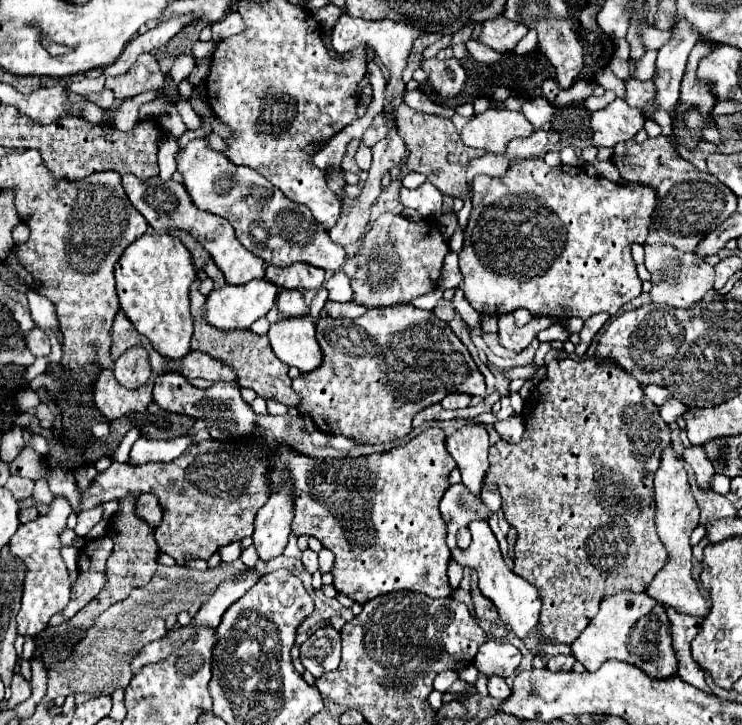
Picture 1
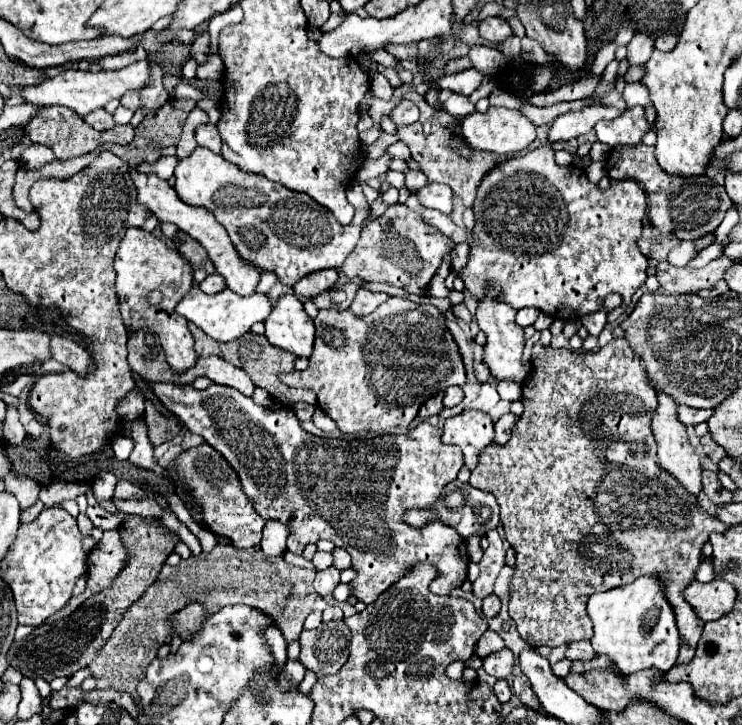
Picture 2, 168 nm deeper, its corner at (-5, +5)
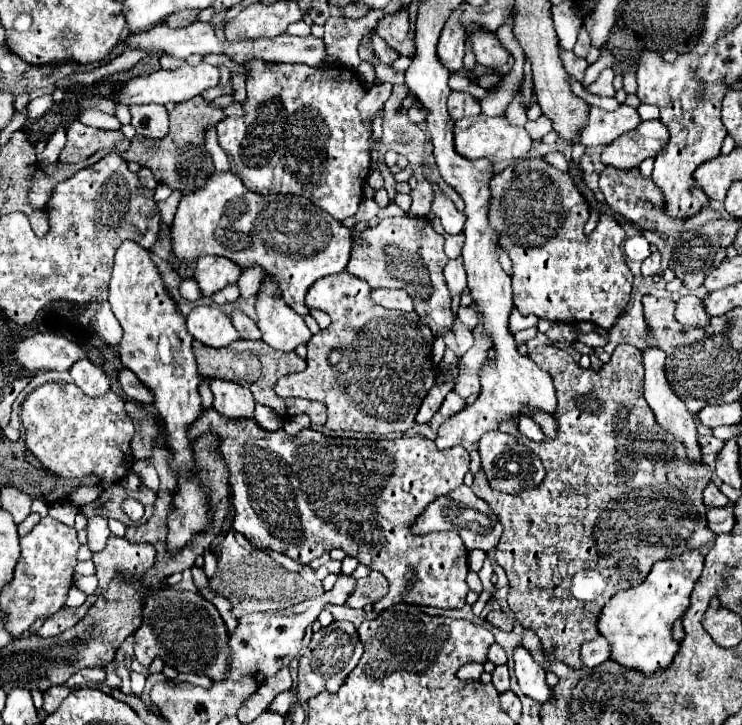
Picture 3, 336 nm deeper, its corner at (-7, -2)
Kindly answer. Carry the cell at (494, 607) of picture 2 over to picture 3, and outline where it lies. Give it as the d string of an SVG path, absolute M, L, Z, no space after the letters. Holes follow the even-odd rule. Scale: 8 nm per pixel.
M490 612L488 616L486 616L486 620L492 624L492 626L496 626L496 628L500 628L500 630L512 630L512 618L508 618L504 612Z

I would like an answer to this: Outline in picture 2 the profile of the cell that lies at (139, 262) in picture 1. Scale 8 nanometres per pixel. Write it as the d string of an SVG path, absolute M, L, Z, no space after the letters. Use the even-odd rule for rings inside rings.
M130 227L116 251L114 269L120 311L128 331L136 331L140 327L152 329L160 337L168 365L176 373L190 369L198 359L194 351L194 339L188 329L188 321L174 311L178 301L192 289L192 265L188 263L188 259L180 251L170 249L162 239L154 237L150 231ZM154 289L162 293L162 301L158 305L148 303L148 293Z

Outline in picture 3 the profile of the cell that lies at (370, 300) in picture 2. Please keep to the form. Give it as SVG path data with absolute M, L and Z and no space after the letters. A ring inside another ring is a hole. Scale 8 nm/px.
M376 288L372 290L372 300L384 308L396 308L404 312L414 312L414 302L406 294L406 290L388 290L388 288Z

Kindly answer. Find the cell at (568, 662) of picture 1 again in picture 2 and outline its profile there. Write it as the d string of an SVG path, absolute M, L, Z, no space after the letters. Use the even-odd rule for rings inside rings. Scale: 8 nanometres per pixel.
M576 641L576 643L570 643L568 649L566 649L566 659L574 661L574 659L580 659L580 661L588 661L596 657L590 641Z

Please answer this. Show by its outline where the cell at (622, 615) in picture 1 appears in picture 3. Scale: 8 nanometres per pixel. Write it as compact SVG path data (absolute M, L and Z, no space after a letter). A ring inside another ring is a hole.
M686 550L672 560L656 562L646 580L630 590L618 592L602 610L598 630L612 642L612 656L626 668L654 674L670 666L676 656L678 642L672 640L674 622L690 606L690 594L704 568L704 554L700 550Z

